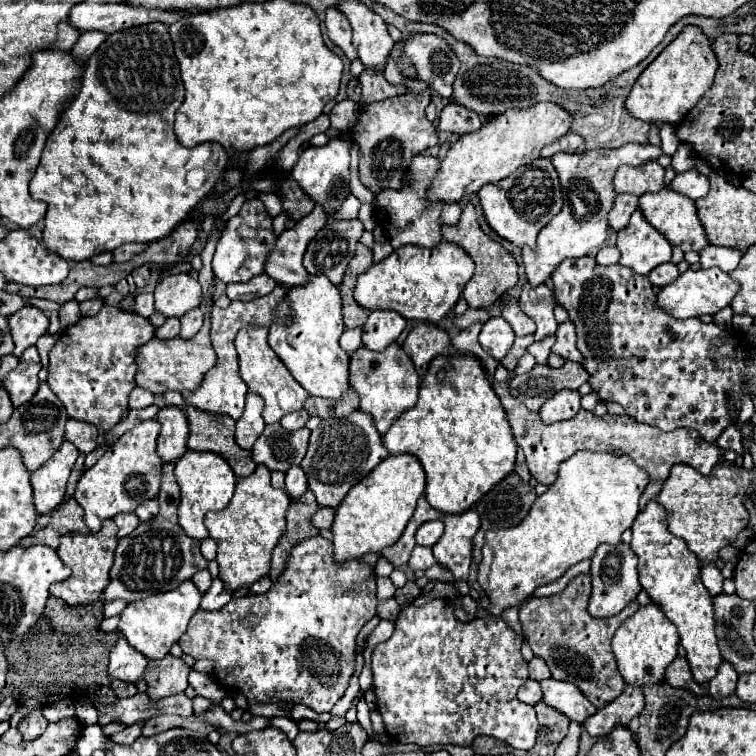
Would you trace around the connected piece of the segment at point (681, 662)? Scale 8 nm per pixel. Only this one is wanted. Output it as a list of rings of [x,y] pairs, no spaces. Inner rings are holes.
[[[675,658],[673,664],[669,664],[669,668],[665,672],[665,682],[669,682],[673,688],[683,688],[683,690],[689,690],[689,692],[693,692],[697,696],[703,694],[703,688],[701,688],[701,684],[697,684],[693,680],[689,664],[687,664],[685,658]]]

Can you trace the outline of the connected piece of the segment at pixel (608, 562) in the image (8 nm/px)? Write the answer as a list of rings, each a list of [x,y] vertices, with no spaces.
[[[601,544],[591,558],[591,598],[589,614],[595,618],[609,618],[619,614],[631,600],[637,598],[641,584],[637,580],[637,556],[629,544]]]

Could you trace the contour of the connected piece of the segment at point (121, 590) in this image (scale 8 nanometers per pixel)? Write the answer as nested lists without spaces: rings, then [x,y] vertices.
[[[167,462],[163,466],[163,484],[159,492],[161,512],[151,522],[139,524],[135,532],[119,540],[119,548],[115,552],[115,564],[111,568],[111,582],[103,592],[105,600],[143,600],[157,592],[169,592],[177,588],[181,582],[191,580],[191,576],[203,568],[207,568],[205,558],[201,556],[199,542],[189,538],[185,530],[177,522],[177,506],[179,506],[179,488],[173,476],[175,462]]]

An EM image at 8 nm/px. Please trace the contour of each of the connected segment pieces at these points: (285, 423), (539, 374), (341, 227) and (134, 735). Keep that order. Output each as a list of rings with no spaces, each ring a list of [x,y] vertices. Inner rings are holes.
[[[297,410],[297,412],[291,412],[289,416],[283,416],[283,418],[279,420],[279,424],[281,424],[283,428],[287,428],[287,430],[299,430],[299,428],[305,426],[307,420],[309,420],[307,410]]]
[[[565,362],[561,368],[537,364],[531,372],[515,376],[511,380],[511,394],[521,400],[529,410],[537,412],[555,392],[565,388],[577,390],[587,380],[587,370],[577,362]]]
[[[329,220],[307,246],[303,256],[305,270],[323,274],[339,286],[363,230],[359,220]]]
[[[137,722],[137,724],[127,726],[123,732],[111,734],[111,736],[107,736],[107,738],[109,738],[113,744],[125,744],[125,746],[129,746],[129,744],[133,744],[133,742],[141,736],[141,728],[143,728],[143,724]]]

